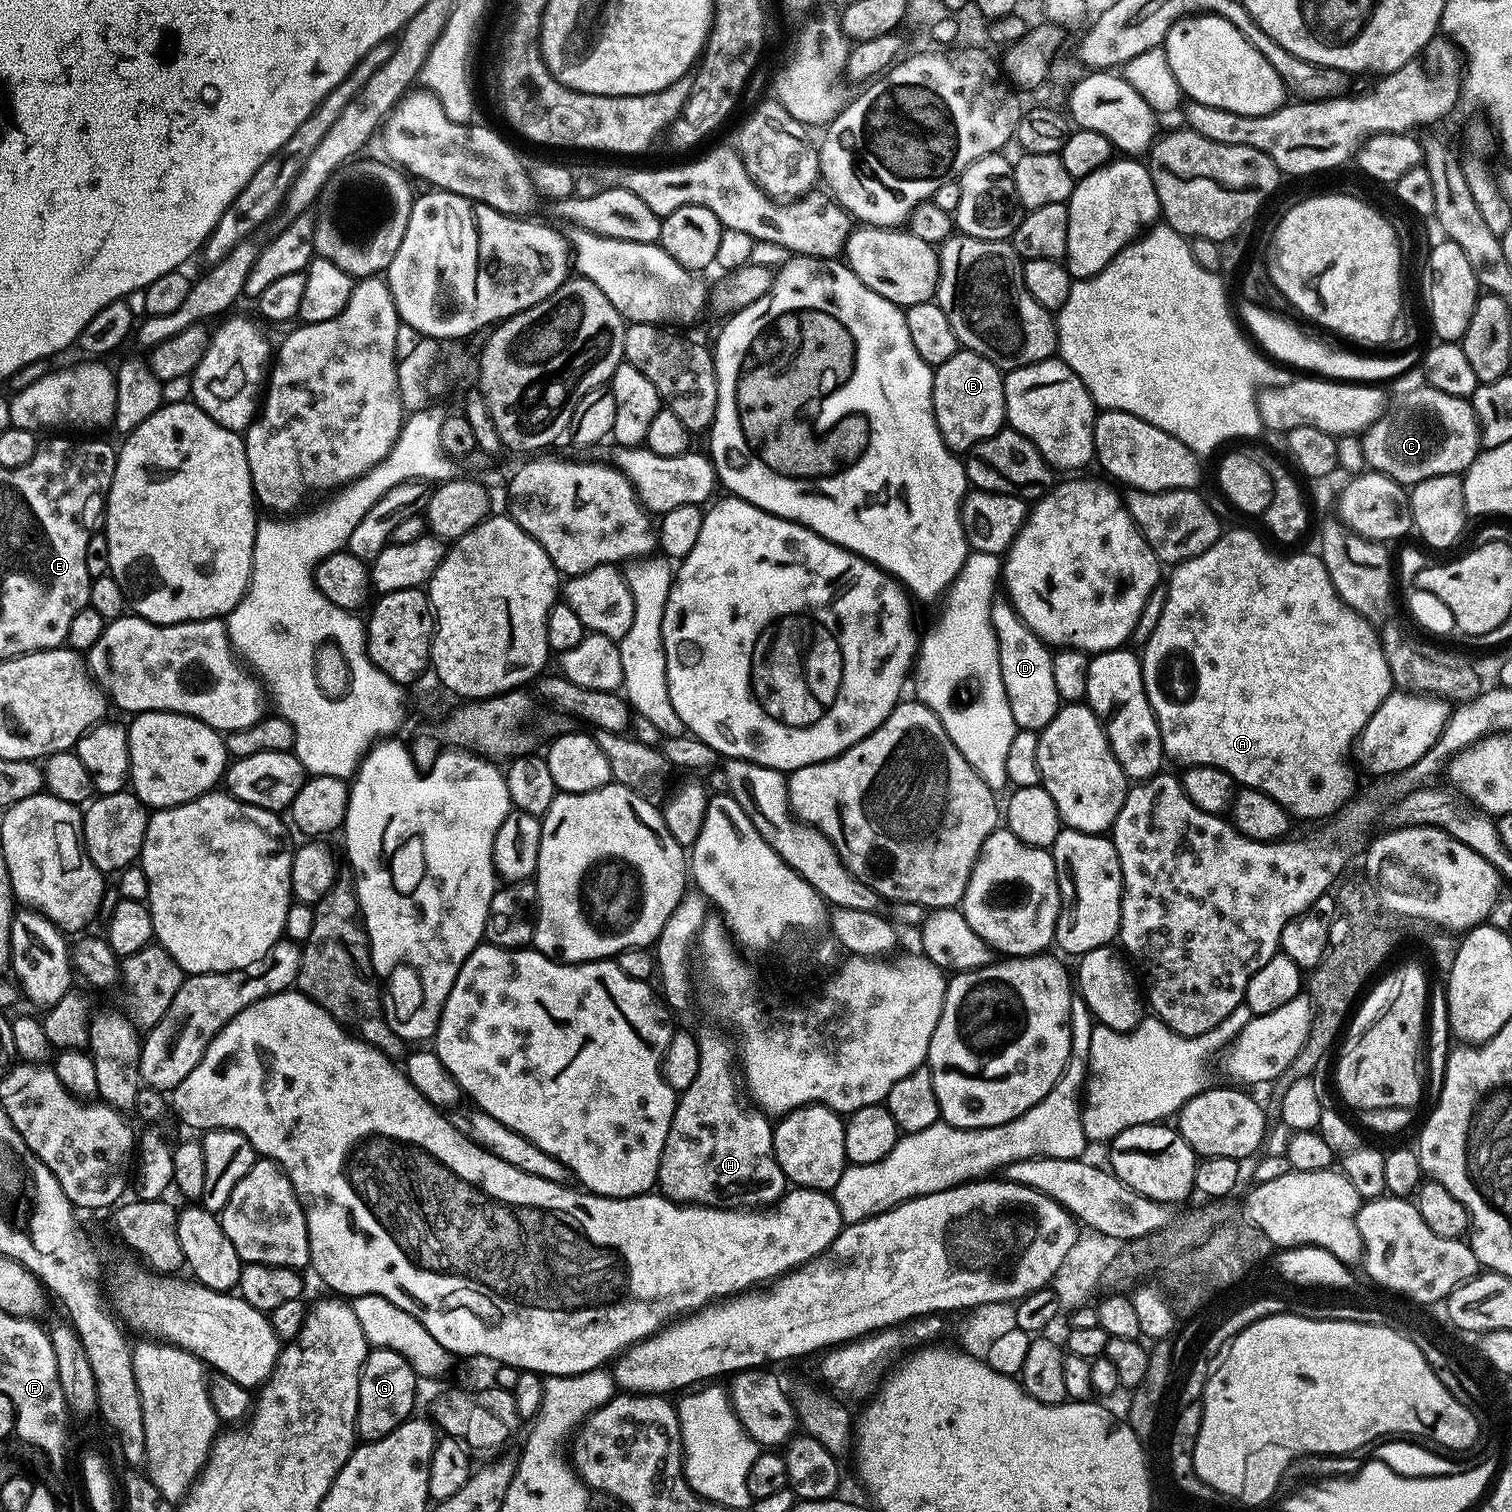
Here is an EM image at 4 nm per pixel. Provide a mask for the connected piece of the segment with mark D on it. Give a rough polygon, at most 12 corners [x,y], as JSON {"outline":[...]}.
{"outline":[[993,600],[1002,686],[1017,729],[1062,707],[1049,645]]}

